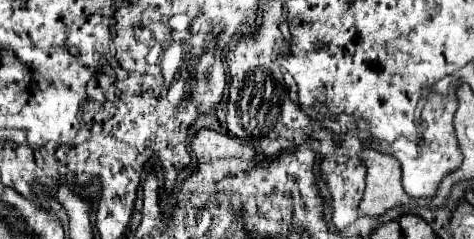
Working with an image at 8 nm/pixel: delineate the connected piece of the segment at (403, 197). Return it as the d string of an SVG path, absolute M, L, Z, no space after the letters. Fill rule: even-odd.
M363 146L359 160L367 166L365 194L359 204L363 214L379 216L397 204L409 204L413 198L401 186L401 166L397 158Z

